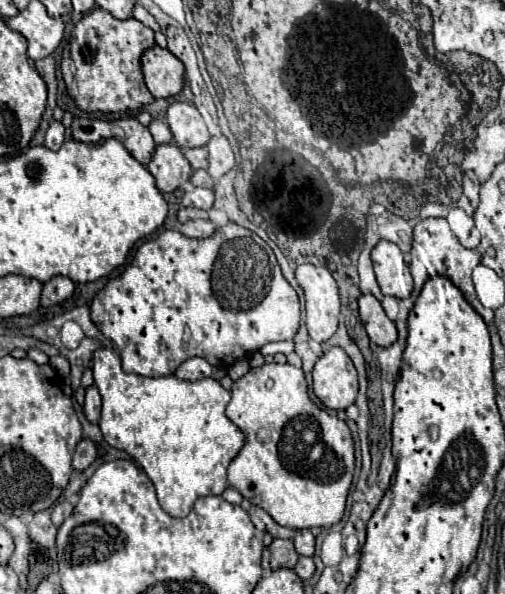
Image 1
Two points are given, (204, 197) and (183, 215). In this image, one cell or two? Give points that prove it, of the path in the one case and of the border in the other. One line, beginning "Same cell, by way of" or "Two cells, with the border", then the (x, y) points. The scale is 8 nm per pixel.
Two cells, with the border (179, 206), (188, 208), (199, 208), (200, 210), (207, 211)

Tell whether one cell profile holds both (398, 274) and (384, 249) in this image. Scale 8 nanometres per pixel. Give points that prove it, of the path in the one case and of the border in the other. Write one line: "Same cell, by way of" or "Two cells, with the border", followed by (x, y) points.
Same cell, by way of (394, 254)

